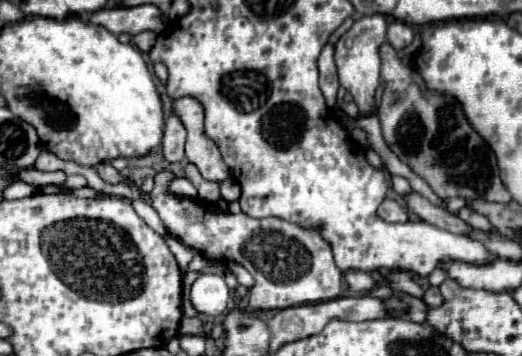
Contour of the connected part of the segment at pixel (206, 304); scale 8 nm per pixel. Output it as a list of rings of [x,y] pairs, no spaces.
[[[201,272],[191,286],[191,302],[201,314],[219,316],[227,310],[229,304],[229,288],[221,274],[205,274]]]

